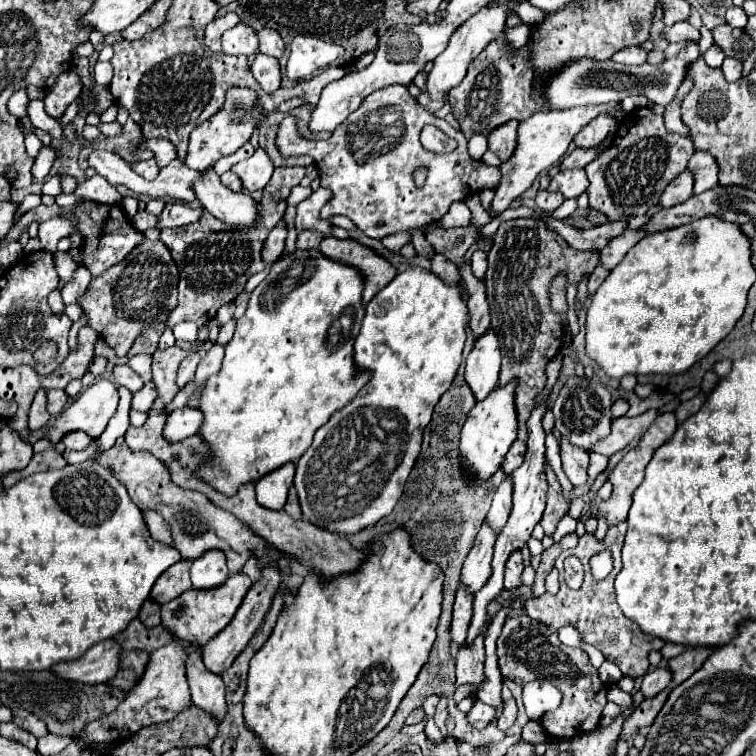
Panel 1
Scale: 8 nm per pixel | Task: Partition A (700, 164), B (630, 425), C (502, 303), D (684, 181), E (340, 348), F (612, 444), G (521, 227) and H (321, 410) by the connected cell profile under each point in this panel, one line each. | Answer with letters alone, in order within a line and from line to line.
A
B F
C G
D
E H

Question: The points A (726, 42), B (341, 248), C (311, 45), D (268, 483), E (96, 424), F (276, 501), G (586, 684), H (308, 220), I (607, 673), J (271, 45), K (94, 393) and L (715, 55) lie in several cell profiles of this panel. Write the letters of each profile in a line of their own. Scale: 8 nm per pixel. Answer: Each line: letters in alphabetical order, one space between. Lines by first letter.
A
B
C
D F
E K
G
H
I
J
L

